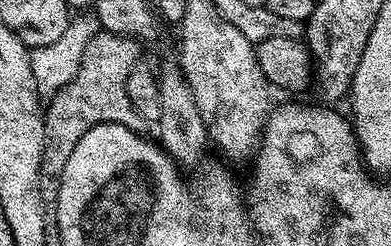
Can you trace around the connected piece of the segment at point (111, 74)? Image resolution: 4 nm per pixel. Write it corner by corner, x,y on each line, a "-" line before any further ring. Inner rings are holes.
102,30
96,32
89,46
85,46
85,54
81,54
81,66
77,74
73,74
71,81
50,97
43,117
45,142
39,171
39,189
44,205
54,206
57,202
61,170
65,170
69,154
73,154
73,146
81,142
90,128
98,124
120,124
140,134
148,131
149,121
133,110
133,102
129,102
127,93
131,68
140,59
139,48
140,41
132,40
130,36
118,36

